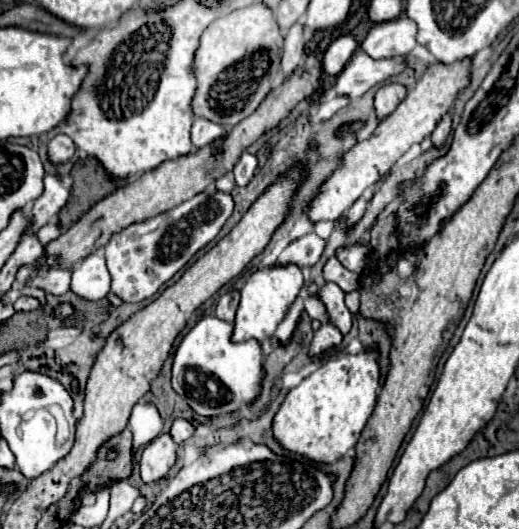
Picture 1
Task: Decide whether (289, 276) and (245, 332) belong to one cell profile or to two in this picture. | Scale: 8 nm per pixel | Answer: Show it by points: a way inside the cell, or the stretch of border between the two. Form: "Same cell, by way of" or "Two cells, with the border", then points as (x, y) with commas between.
Same cell, by way of (275, 293)

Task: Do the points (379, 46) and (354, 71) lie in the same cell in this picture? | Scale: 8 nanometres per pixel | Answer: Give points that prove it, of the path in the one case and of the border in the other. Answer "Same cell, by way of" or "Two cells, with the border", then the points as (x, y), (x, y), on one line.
Two cells, with the border (359, 48), (362, 49), (362, 51), (365, 51), (366, 55), (371, 55), (376, 59), (393, 59), (394, 57), (398, 59), (400, 57), (405, 57)

